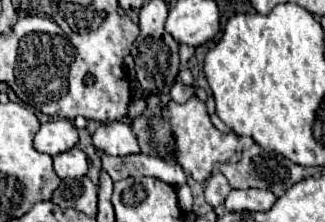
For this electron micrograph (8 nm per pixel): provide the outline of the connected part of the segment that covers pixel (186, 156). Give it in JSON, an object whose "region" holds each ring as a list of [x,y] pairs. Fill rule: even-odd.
{"region":[[[189,98],[183,104],[169,102],[169,122],[173,126],[173,134],[177,140],[177,162],[183,166],[187,174],[193,176],[195,182],[205,182],[211,174],[211,168],[215,164],[223,162],[239,162],[241,158],[241,140],[235,132],[221,132],[217,130],[207,114],[205,102],[195,98]]]}

